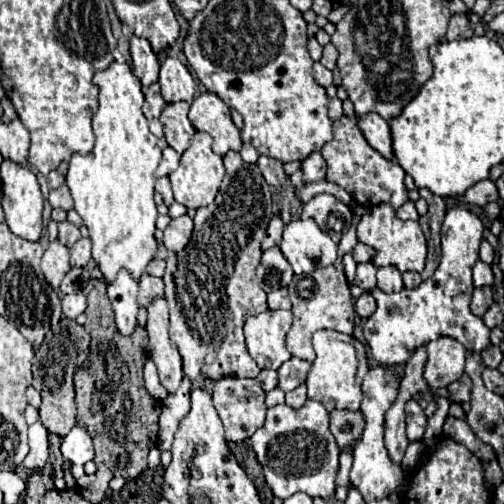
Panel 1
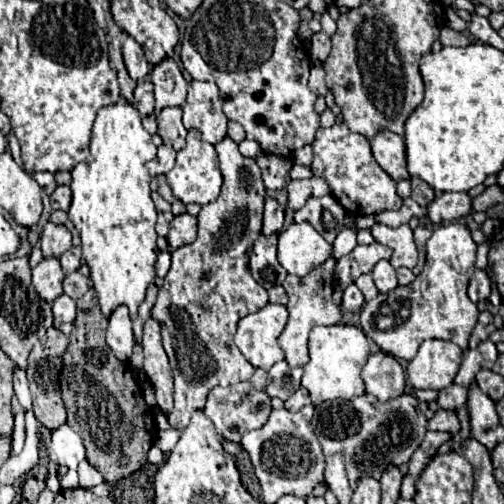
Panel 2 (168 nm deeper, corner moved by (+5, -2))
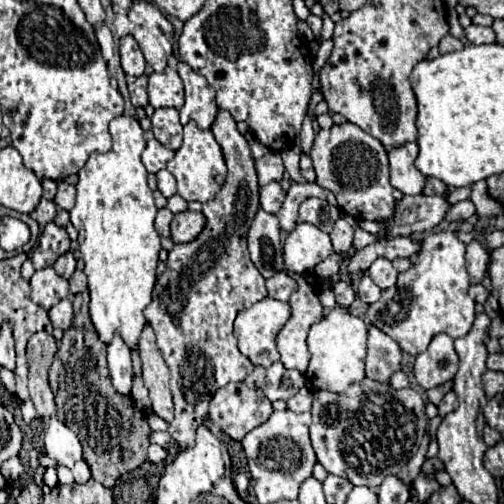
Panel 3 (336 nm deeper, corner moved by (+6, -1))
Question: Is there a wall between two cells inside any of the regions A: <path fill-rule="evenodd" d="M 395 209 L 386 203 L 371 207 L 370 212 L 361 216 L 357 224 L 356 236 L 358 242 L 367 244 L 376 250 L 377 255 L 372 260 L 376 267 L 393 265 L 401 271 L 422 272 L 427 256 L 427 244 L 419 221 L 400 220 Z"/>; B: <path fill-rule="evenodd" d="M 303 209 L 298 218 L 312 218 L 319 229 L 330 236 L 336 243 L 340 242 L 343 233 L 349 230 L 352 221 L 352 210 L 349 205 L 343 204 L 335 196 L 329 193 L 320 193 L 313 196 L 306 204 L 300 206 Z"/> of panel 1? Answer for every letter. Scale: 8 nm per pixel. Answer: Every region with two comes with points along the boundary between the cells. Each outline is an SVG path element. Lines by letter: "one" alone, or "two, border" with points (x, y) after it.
A: one
B: one

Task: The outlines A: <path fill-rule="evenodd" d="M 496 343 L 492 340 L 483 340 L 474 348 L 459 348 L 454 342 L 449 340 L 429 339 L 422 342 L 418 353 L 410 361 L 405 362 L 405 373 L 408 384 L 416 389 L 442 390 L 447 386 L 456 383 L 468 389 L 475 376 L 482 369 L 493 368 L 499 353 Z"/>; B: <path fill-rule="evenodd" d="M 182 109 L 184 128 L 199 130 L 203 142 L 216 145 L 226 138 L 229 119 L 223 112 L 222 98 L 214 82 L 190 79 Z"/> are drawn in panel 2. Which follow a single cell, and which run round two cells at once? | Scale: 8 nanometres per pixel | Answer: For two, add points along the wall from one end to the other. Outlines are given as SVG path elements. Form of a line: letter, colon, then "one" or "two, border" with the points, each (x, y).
A: two, border (463, 349), (459, 368), (453, 379), (454, 382)
B: one

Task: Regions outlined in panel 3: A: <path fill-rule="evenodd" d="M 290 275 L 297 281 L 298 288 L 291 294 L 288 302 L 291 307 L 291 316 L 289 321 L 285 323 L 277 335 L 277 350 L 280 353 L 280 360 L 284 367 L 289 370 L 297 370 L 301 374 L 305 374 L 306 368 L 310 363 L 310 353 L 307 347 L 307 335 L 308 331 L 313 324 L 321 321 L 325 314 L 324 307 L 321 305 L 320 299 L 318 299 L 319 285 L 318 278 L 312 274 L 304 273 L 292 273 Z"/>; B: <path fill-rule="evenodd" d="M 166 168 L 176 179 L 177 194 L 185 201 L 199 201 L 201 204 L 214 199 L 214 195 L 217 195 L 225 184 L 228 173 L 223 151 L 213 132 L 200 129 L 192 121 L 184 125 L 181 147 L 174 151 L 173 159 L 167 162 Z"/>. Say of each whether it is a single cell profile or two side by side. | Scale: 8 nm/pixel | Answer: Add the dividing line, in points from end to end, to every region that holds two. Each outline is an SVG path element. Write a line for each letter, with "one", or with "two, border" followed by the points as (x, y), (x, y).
A: one
B: one

